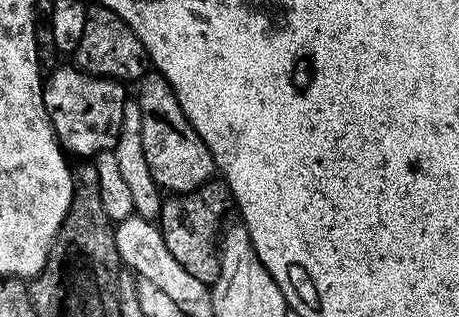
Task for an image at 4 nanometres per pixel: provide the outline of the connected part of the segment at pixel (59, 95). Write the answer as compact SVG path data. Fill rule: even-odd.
M72 64L57 65L49 74L52 75L49 78L47 75L44 82L44 103L56 133L56 141L69 155L77 154L75 157L80 160L92 160L104 150L112 150L119 139L119 130L122 128L123 106L126 99L126 93L120 87L123 85L117 79L99 78L97 74L88 74Z

